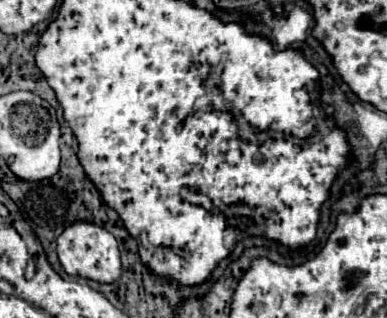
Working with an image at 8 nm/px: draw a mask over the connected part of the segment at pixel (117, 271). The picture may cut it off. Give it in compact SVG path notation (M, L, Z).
M75 222L57 240L57 254L63 270L71 276L89 278L101 284L113 284L121 278L121 256L117 240L111 232L89 222Z

